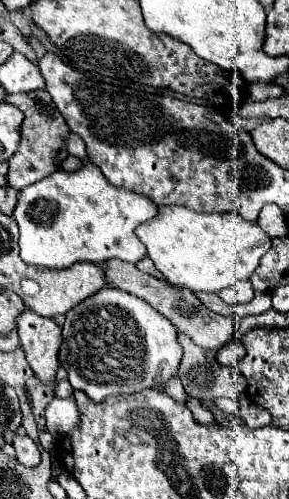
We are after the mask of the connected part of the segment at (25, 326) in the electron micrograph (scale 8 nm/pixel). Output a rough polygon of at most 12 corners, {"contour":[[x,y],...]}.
{"contour":[[24,309],[18,335],[44,383],[56,381],[60,327]]}

